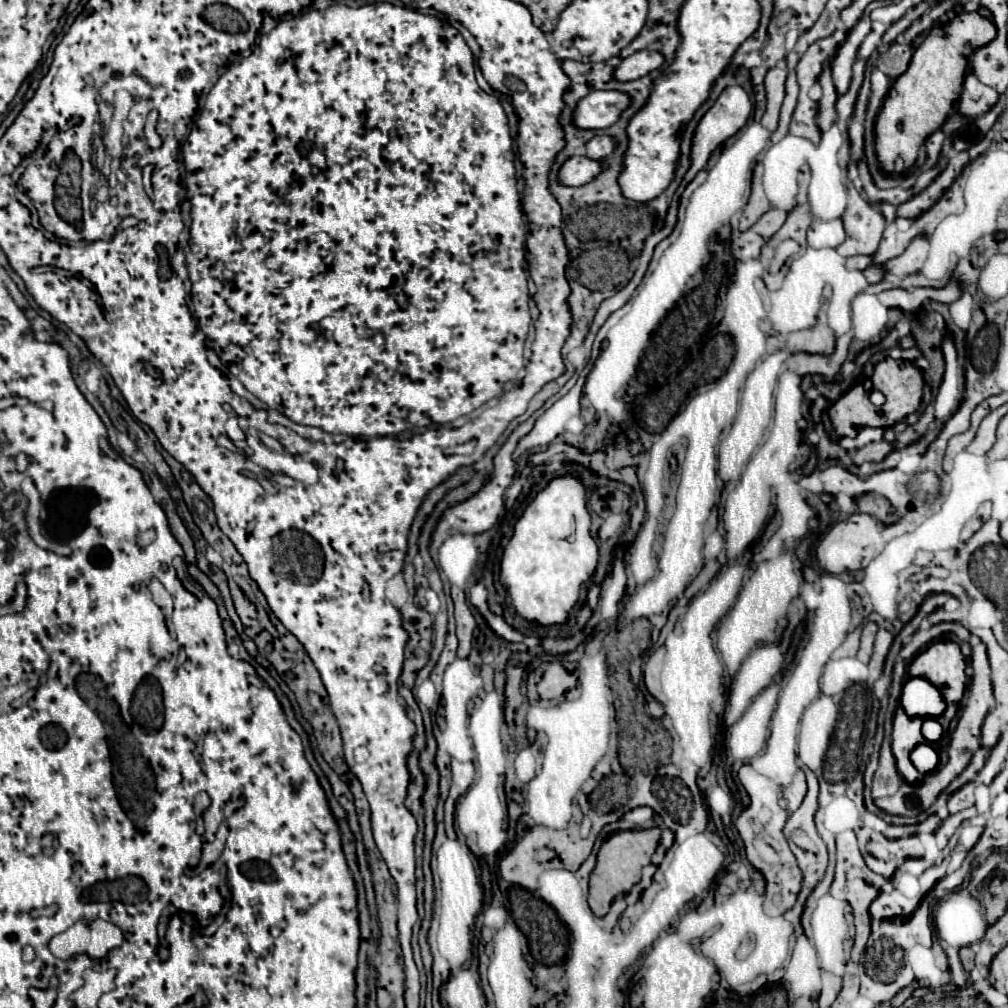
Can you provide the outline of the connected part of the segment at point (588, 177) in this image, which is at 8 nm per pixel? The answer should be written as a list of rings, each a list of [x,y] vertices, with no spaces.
[[[568,157],[558,171],[558,181],[566,187],[580,187],[592,181],[600,171],[600,161],[592,161],[588,157]]]

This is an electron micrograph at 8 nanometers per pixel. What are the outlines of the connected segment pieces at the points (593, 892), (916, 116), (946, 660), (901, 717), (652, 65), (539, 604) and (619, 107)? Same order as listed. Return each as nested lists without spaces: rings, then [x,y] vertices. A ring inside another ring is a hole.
[[[652,827],[652,829],[638,829],[638,831],[636,829],[616,831],[610,839],[602,843],[596,857],[596,867],[590,875],[590,897],[588,897],[588,905],[596,917],[604,917],[610,909],[612,899],[618,893],[628,893],[630,887],[640,881],[642,867],[650,863],[658,841],[660,841],[660,829]]]
[[[978,11],[962,13],[954,21],[948,21],[944,27],[934,27],[924,37],[924,41],[914,51],[906,73],[892,81],[888,99],[884,99],[884,107],[876,119],[876,155],[882,171],[896,175],[896,157],[904,161],[904,169],[914,165],[924,139],[942,127],[956,99],[960,97],[964,75],[968,71],[968,57],[974,51],[972,47],[982,47],[994,37],[994,23],[982,17]]]
[[[936,641],[936,643],[932,643],[928,649],[924,649],[922,653],[918,653],[918,655],[912,659],[910,667],[908,667],[908,673],[910,673],[912,677],[920,677],[920,679],[930,681],[930,683],[942,693],[942,697],[944,697],[944,701],[946,701],[946,709],[944,709],[944,713],[938,717],[938,723],[940,723],[944,729],[948,729],[950,721],[954,719],[954,715],[956,715],[956,711],[958,711],[958,705],[960,705],[960,699],[962,699],[962,695],[964,695],[964,689],[966,689],[966,685],[964,685],[964,683],[966,683],[964,669],[966,669],[964,655],[962,655],[962,651],[960,651],[960,645],[954,643],[954,641]]]
[[[902,707],[896,709],[894,731],[892,731],[892,753],[896,757],[900,775],[912,785],[924,779],[924,775],[910,761],[910,751],[920,743],[926,743],[920,729],[922,729],[922,717],[908,717]]]
[[[638,51],[626,59],[622,59],[620,67],[616,67],[614,75],[620,81],[632,81],[632,79],[640,79],[644,75],[648,75],[650,71],[658,69],[662,65],[662,55],[654,53],[654,51]]]
[[[566,473],[550,479],[550,483],[536,493],[534,501],[530,501],[530,505],[514,525],[514,535],[502,555],[500,581],[508,589],[518,615],[522,615],[524,619],[538,621],[542,625],[564,623],[568,611],[578,601],[580,585],[594,575],[596,563],[598,547],[590,537],[586,489],[578,473]],[[556,491],[570,493],[564,499],[564,495],[558,495]],[[578,509],[582,509],[582,517],[578,517],[582,529],[576,529]],[[570,535],[576,535],[574,543],[564,541]]]
[[[592,91],[576,105],[572,125],[578,129],[602,129],[618,121],[620,113],[630,105],[630,97],[620,91]]]

